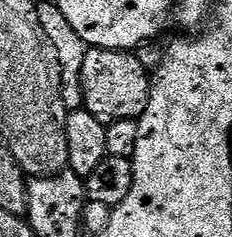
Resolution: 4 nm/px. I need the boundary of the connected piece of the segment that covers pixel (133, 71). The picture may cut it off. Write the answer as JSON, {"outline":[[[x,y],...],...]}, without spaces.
{"outline":[[[88,47],[83,67],[83,108],[104,122],[142,116],[151,93],[152,77],[130,51]]]}

